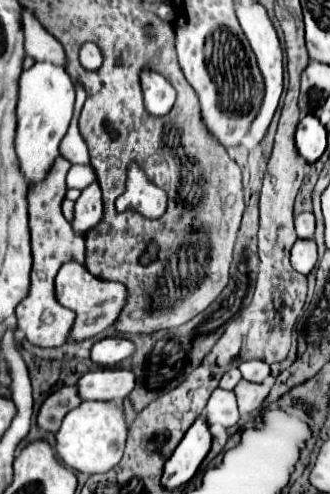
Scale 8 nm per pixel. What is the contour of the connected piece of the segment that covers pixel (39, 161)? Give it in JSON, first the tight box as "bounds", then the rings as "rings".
{"bounds":[16,61,74,185],"rings":[[[48,61],[34,63],[20,75],[18,91],[18,127],[16,127],[16,155],[20,163],[20,173],[26,185],[38,185],[46,179],[52,165],[60,157],[60,141],[64,139],[68,125],[74,115],[74,83],[64,67],[52,65]]]}

